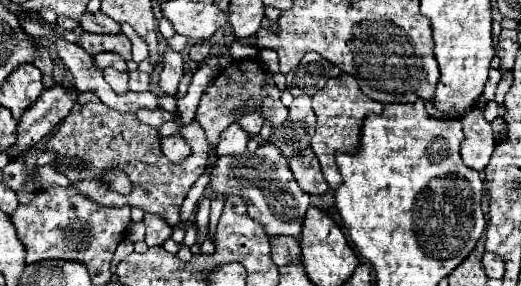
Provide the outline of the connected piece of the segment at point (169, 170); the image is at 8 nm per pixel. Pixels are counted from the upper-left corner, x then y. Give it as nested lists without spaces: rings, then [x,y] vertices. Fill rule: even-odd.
[[[83,92],[79,94],[79,100],[71,108],[69,116],[49,136],[45,152],[55,154],[53,168],[59,174],[65,174],[71,182],[71,188],[79,190],[89,200],[101,206],[125,206],[125,204],[137,206],[143,212],[153,212],[163,216],[169,226],[177,226],[181,222],[181,204],[189,188],[205,172],[207,150],[209,150],[205,132],[197,120],[183,124],[179,128],[179,136],[187,140],[193,152],[183,164],[173,164],[173,162],[167,162],[165,154],[161,152],[161,134],[155,128],[139,122],[135,114],[121,114],[107,108],[93,92]],[[63,158],[71,158],[79,164],[85,164],[87,168],[65,166],[61,162]],[[117,164],[133,178],[133,192],[129,196],[109,192],[103,186],[93,186],[93,178],[97,178],[103,166],[117,166]]]

